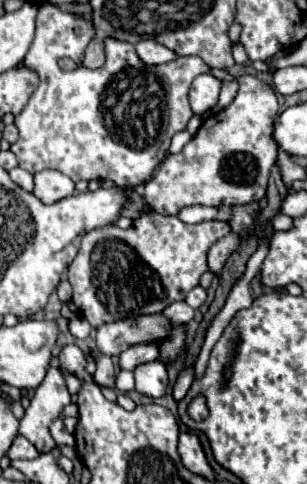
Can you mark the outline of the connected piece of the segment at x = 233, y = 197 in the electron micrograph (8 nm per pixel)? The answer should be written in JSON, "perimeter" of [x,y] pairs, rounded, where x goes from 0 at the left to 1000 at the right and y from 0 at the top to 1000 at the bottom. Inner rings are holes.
{"perimeter":[[[788,155],[775,171],[782,171],[782,184],[769,205],[730,229],[671,246],[645,267],[645,275],[625,283],[625,291],[580,320],[547,320],[541,333],[502,357],[502,366],[469,382],[469,407],[508,440],[580,444],[586,432],[619,424],[769,428],[769,424],[834,419],[853,407],[866,407],[879,349],[893,345],[899,320],[906,320],[906,300],[886,287],[886,258],[906,238],[906,205],[893,184],[866,167],[827,155]]]}

